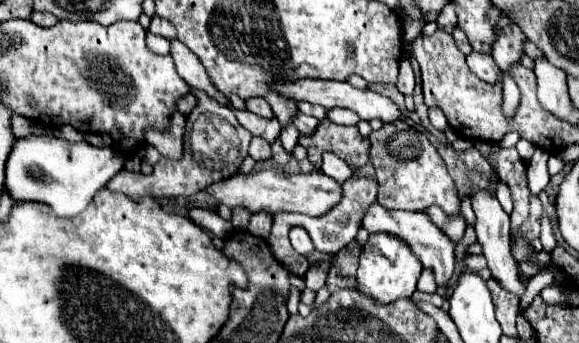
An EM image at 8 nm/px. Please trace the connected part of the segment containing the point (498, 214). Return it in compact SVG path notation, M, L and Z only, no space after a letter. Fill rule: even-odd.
M471 185L471 205L473 205L473 211L477 215L477 223L475 223L475 231L477 231L477 241L483 245L483 255L487 257L487 263L489 263L489 269L491 269L491 275L507 289L507 291L513 291L515 295L523 297L525 295L525 285L517 279L517 263L515 259L511 257L511 245L509 245L509 215L501 209L499 201L487 191L487 189L481 189L477 185Z

